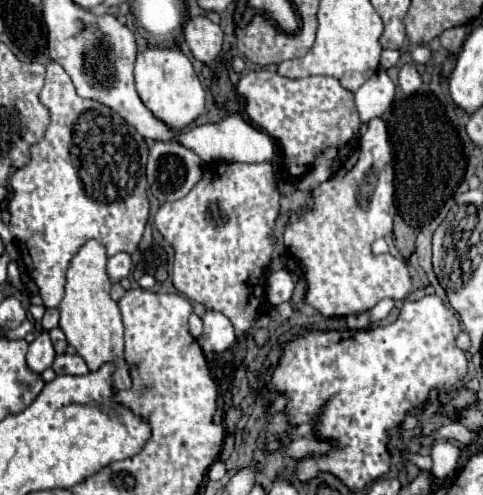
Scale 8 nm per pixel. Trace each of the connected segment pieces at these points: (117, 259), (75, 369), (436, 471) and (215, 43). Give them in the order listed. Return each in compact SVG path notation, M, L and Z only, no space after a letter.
M117 253L109 257L107 261L107 275L113 283L119 283L121 279L129 277L131 273L131 257L127 253Z
M57 355L53 361L53 371L57 375L85 375L89 373L85 361L79 355Z
M449 441L445 443L435 443L433 451L431 451L431 459L433 459L433 467L431 473L435 479L449 479L455 477L457 469L459 469L459 447L451 445Z
M193 17L185 25L185 41L193 57L205 65L211 65L223 45L223 31L219 25L211 23L207 17Z

